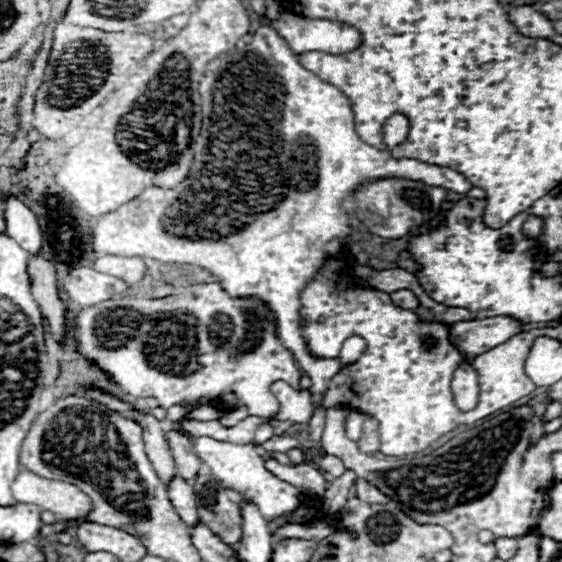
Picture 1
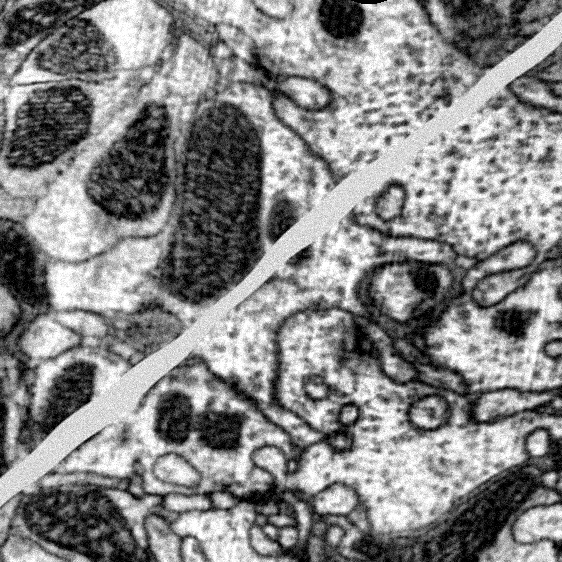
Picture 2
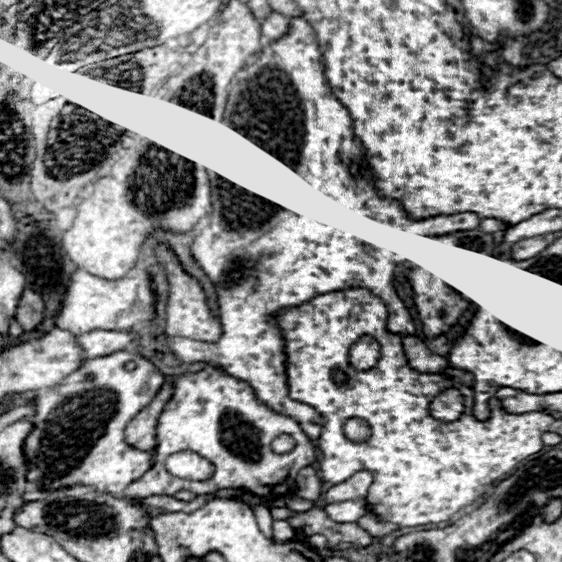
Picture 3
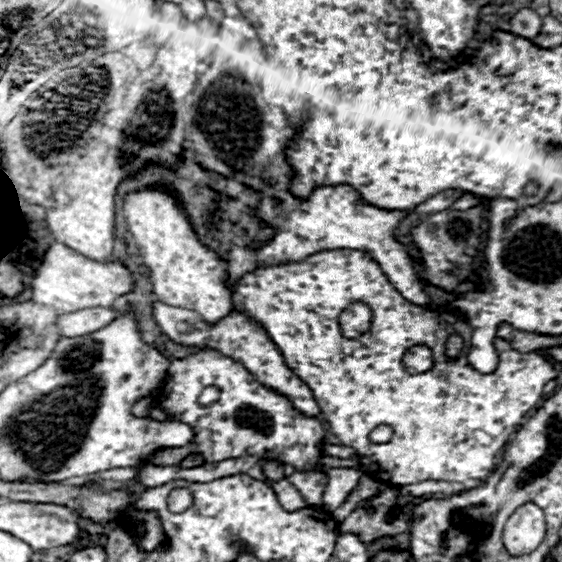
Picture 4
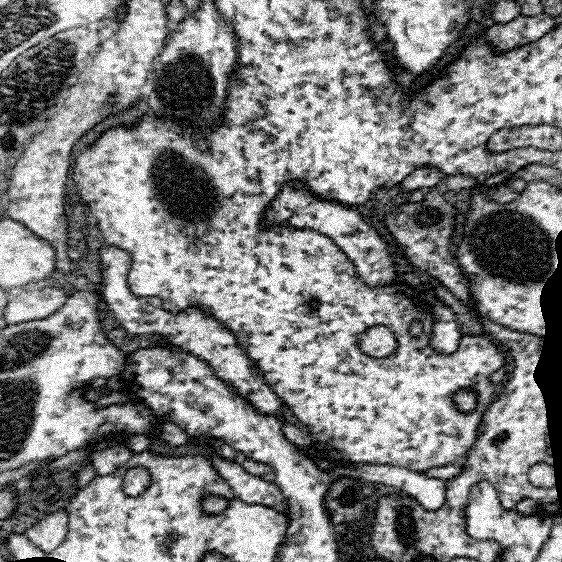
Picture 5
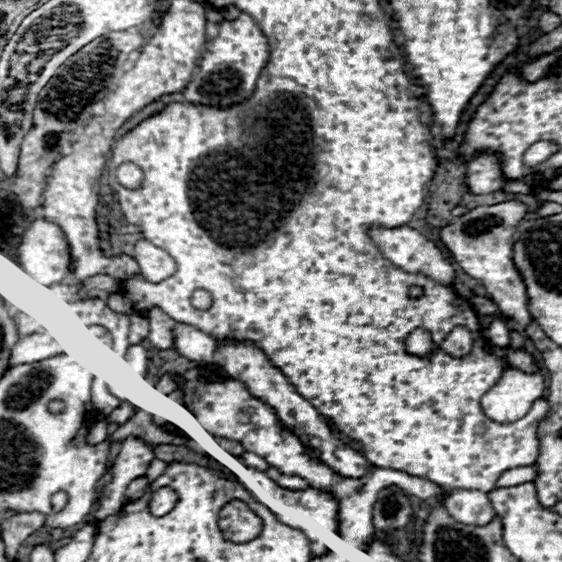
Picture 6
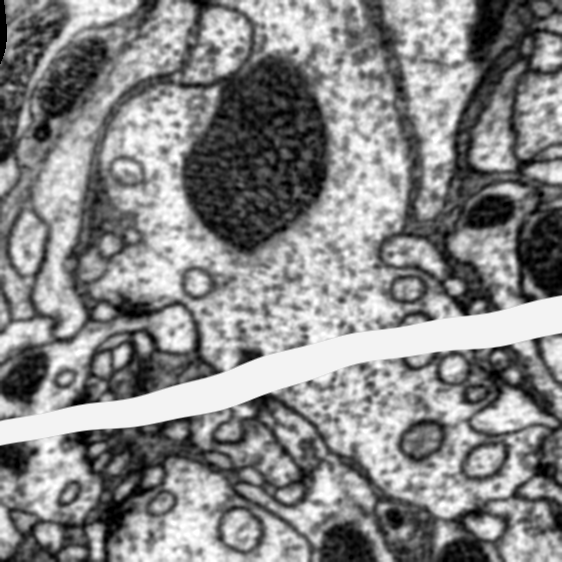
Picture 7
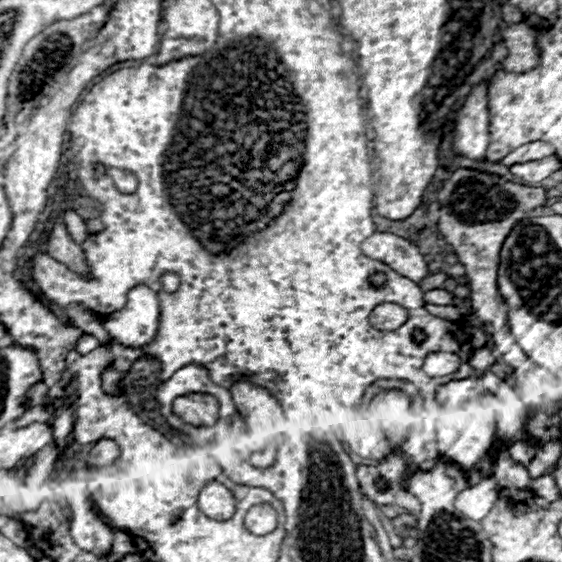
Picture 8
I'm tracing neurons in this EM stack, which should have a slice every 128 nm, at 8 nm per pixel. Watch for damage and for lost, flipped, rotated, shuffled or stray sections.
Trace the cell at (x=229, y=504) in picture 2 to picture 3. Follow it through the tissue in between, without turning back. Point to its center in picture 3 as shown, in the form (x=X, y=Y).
(x=170, y=504)

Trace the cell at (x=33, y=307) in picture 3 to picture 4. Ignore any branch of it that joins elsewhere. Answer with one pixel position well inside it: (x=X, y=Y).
(x=7, y=279)

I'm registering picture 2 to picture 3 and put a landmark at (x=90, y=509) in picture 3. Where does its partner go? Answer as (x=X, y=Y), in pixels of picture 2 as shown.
(x=74, y=512)

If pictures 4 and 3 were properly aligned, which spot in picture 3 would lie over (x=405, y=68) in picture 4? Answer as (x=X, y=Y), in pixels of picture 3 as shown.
(x=450, y=96)

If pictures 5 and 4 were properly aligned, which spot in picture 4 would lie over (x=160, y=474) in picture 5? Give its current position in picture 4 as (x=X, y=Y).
(x=202, y=493)

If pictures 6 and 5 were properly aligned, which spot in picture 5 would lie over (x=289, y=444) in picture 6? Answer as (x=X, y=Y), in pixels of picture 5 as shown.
(x=252, y=432)

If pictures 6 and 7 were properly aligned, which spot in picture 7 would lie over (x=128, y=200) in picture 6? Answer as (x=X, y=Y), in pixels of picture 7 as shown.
(x=120, y=192)

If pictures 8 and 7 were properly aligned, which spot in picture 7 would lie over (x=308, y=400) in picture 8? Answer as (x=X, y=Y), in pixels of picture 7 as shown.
(x=345, y=433)

